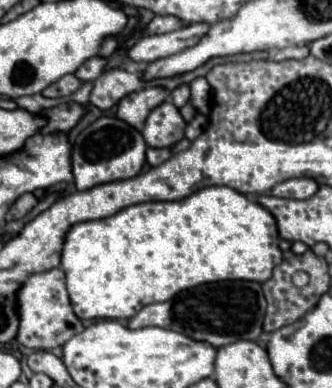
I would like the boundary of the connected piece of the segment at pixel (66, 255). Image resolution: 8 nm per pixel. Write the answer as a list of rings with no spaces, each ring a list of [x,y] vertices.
[[[208,186],[178,202],[142,202],[128,206],[114,216],[74,224],[64,238],[62,264],[66,288],[80,320],[94,318],[132,318],[140,308],[152,302],[164,302],[182,290],[220,282],[220,280],[256,280],[266,282],[274,266],[282,262],[278,248],[278,230],[272,214],[228,186]]]

